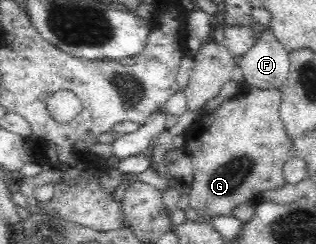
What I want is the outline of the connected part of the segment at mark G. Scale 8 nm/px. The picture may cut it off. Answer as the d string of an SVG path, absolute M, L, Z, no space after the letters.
M255 88L241 90L241 95L228 99L215 108L212 114L202 115L190 125L182 137L182 145L192 156L193 181L189 188L190 210L196 214L198 224L212 225L213 219L235 216L235 210L242 204L253 202L258 192L281 188L282 169L293 158L293 144L287 139L281 120L279 104L281 91L260 91Z

